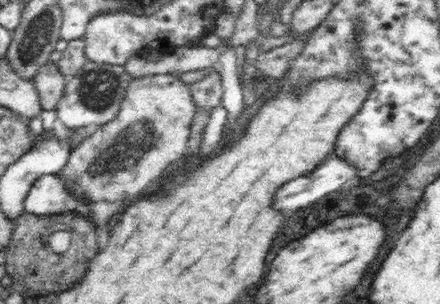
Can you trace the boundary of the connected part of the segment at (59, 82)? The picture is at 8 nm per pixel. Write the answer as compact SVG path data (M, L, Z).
M49 61L39 69L39 73L32 80L41 98L41 107L56 109L58 101L65 93L67 76L61 73L57 63Z

